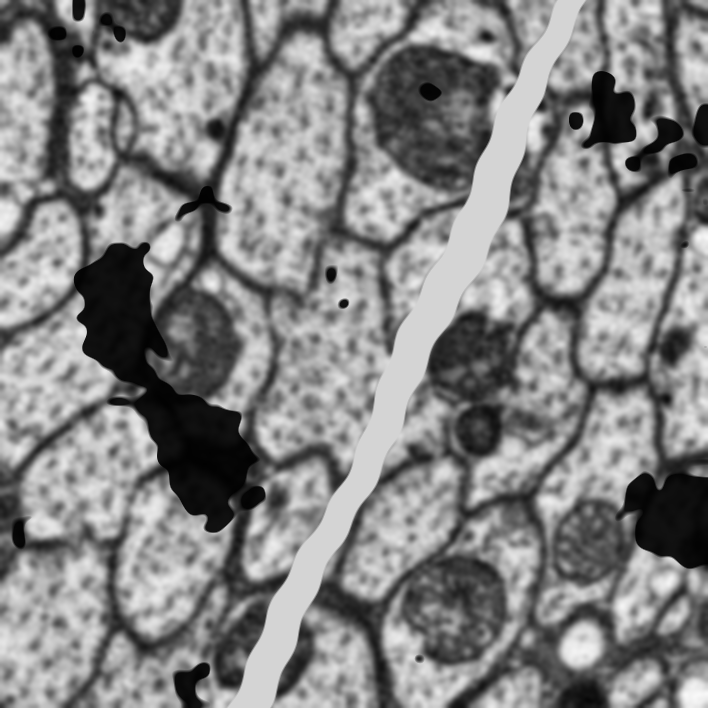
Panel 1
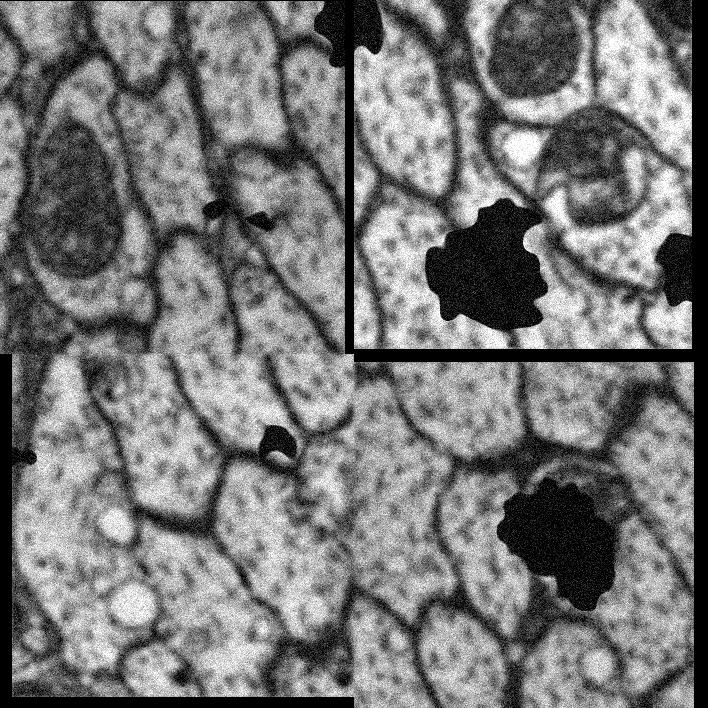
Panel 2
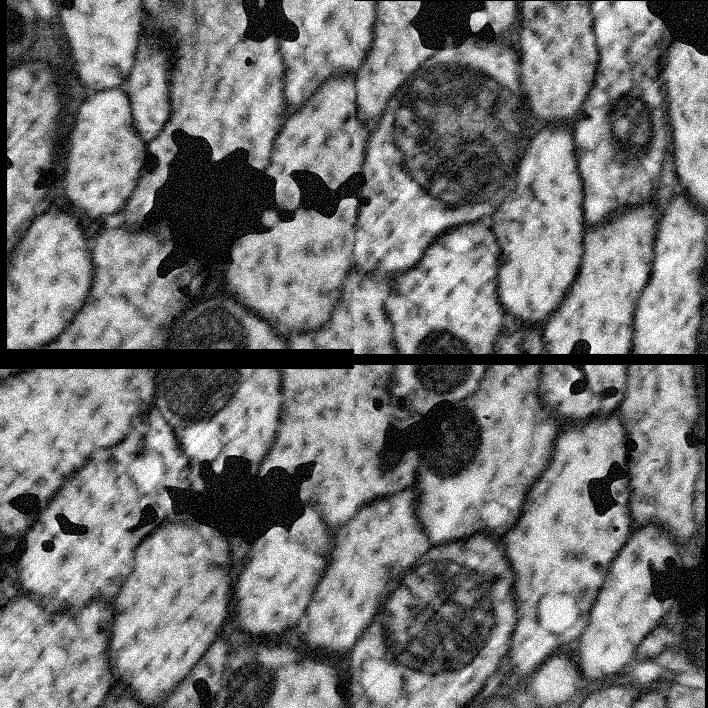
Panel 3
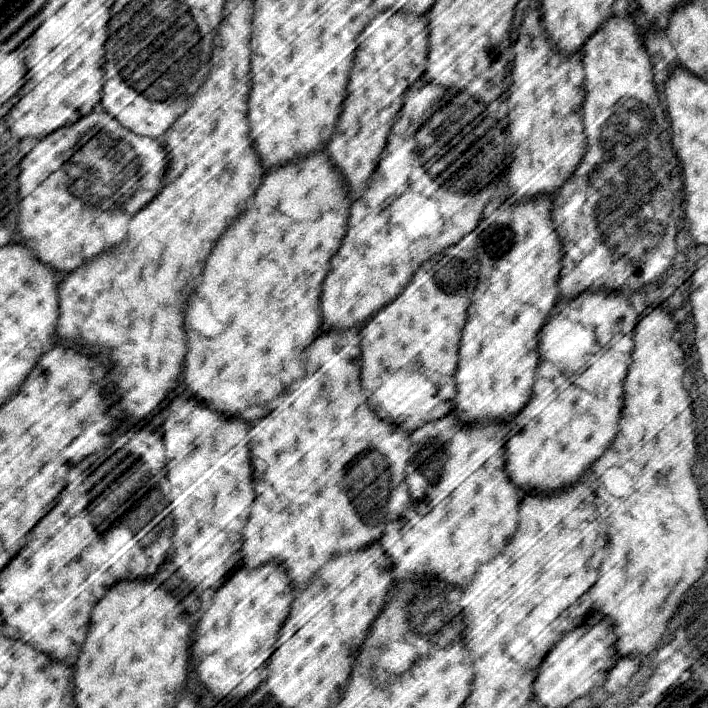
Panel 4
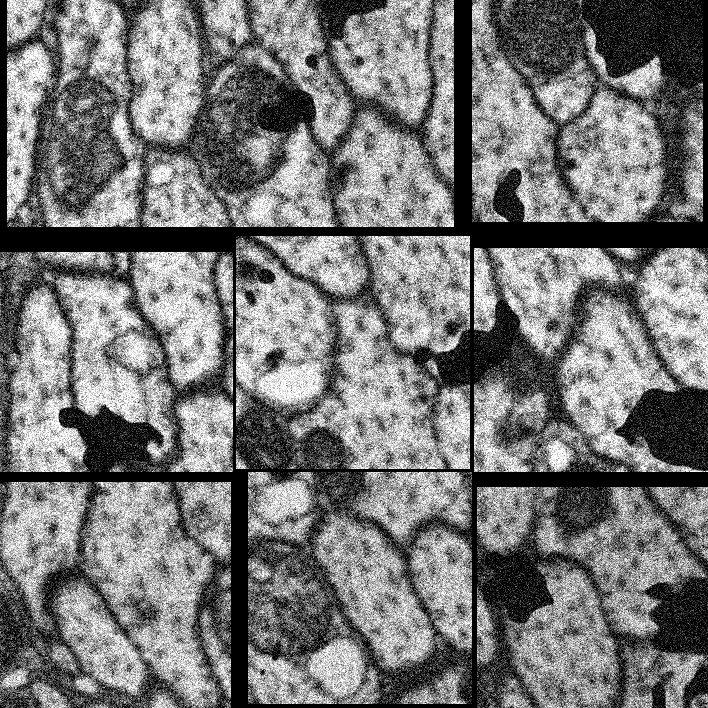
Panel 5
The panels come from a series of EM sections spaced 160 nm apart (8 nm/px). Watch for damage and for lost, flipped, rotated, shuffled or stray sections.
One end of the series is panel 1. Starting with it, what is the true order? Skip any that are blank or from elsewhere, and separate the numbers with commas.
1, 3, 5, 4, 2

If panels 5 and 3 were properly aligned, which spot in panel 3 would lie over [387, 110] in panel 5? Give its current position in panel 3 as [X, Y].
[308, 115]

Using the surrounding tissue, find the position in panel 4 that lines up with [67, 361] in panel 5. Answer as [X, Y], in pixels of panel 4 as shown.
[636, 346]

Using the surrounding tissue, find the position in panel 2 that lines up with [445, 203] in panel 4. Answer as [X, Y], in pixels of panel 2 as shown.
[252, 204]

